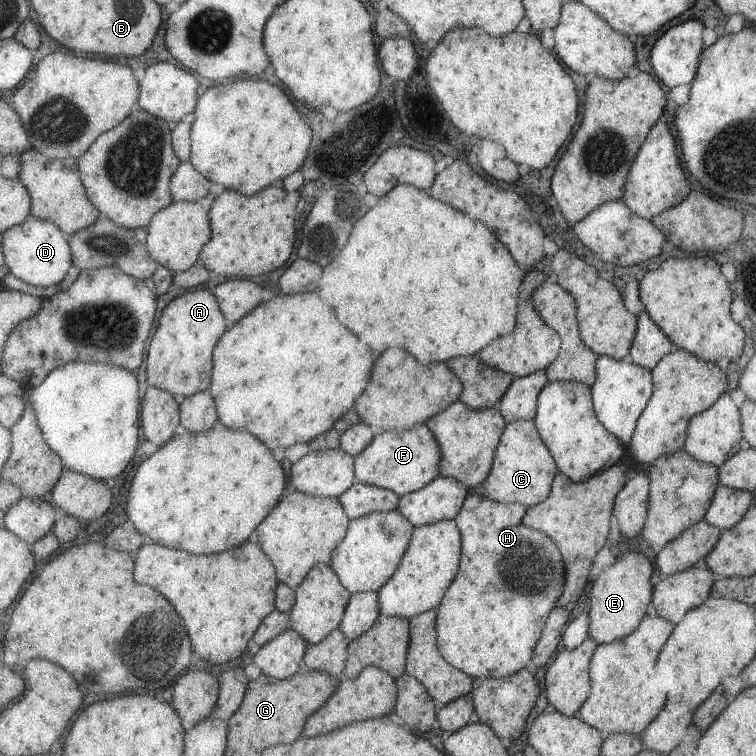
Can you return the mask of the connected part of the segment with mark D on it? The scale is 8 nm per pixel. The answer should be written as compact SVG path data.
M31 214L25 223L4 232L4 253L10 272L16 278L35 286L59 284L74 265L68 239L67 233L53 221L38 219Z

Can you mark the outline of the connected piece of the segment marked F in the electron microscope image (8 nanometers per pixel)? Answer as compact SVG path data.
M423 423L410 429L377 431L373 442L363 452L355 456L355 461L357 481L392 490L402 497L421 490L440 475L441 447L437 442L436 434L429 428L427 423Z

